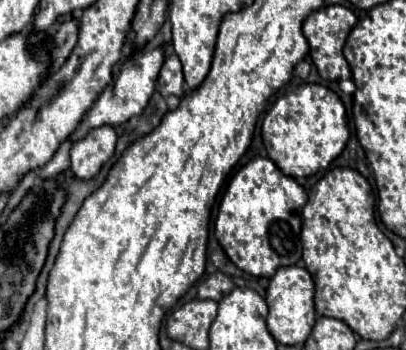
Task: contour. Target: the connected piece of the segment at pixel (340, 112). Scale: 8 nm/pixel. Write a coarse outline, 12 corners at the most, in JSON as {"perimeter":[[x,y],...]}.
{"perimeter":[[303,84],[273,104],[261,136],[285,176],[313,176],[345,149],[345,106]]}

